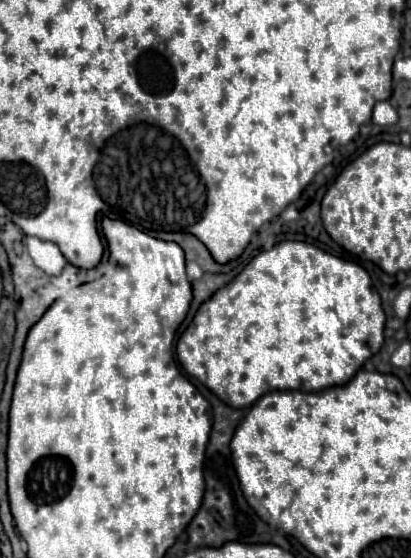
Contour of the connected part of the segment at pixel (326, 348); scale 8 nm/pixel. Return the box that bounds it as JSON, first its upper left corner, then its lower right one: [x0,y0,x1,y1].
[179,241,385,407]

